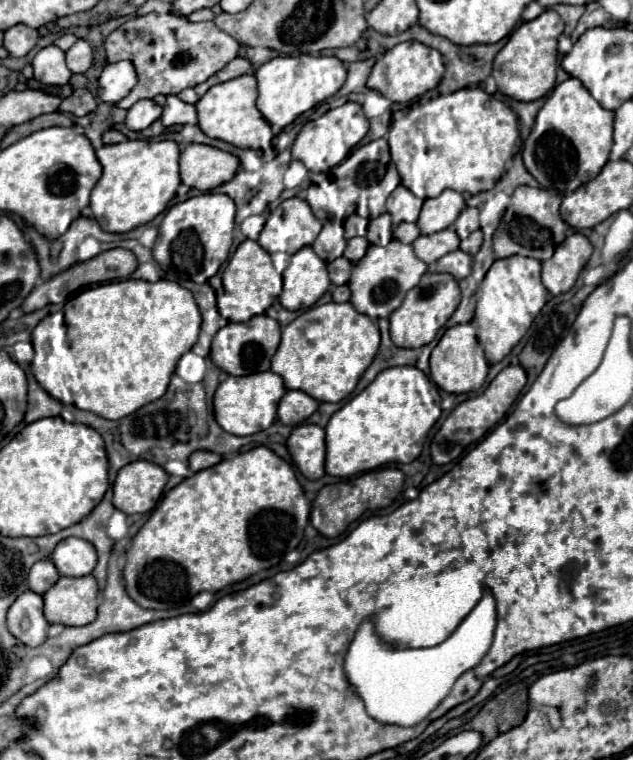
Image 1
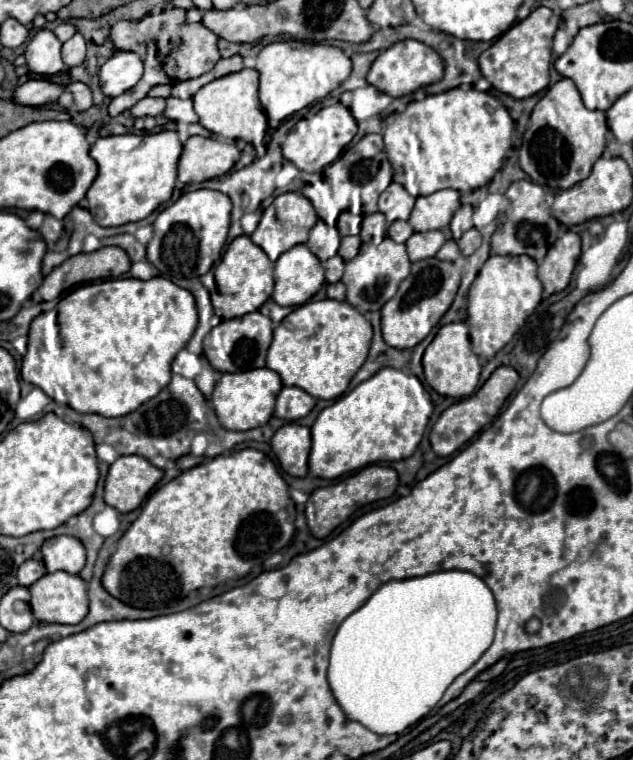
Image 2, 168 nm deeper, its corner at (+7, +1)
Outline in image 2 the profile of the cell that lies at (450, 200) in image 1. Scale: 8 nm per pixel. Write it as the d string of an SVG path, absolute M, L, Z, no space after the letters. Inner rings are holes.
M438 190L430 196L416 198L416 206L408 218L416 232L442 230L450 224L452 214L460 208L458 190Z

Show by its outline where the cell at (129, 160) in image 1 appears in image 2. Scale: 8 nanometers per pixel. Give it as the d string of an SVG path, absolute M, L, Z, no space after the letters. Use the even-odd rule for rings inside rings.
M176 132L158 134L122 134L98 138L90 156L98 162L98 176L90 186L88 210L100 226L122 226L150 216L160 204L168 202L176 182L176 166L182 142Z

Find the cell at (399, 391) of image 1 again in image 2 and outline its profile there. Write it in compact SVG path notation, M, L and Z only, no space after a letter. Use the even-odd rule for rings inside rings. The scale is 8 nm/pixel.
M382 368L324 408L312 426L310 472L338 478L374 462L398 462L414 454L432 414L432 400L422 382L396 368Z

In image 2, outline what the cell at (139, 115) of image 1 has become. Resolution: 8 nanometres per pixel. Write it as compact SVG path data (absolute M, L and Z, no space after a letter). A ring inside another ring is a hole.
M142 98L140 102L136 102L136 106L130 108L130 114L134 118L144 118L144 116L158 116L164 112L164 106L166 106L166 100L164 98Z

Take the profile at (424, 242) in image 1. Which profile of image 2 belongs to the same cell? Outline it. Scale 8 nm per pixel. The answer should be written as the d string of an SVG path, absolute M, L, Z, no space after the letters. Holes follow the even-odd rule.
M442 230L414 232L412 238L408 238L406 242L410 262L418 262L418 260L436 256L436 252L444 246L444 242L446 242L446 234Z

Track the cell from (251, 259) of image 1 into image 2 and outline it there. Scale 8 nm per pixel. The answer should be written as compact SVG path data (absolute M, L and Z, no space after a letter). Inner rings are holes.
M238 236L224 252L220 264L214 270L218 292L224 296L222 304L216 306L216 314L224 320L256 312L274 290L274 262L260 250L248 236Z

